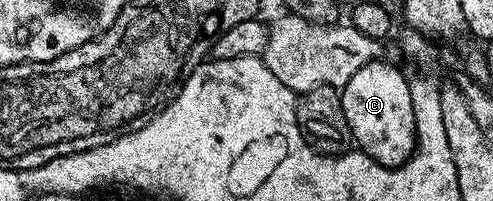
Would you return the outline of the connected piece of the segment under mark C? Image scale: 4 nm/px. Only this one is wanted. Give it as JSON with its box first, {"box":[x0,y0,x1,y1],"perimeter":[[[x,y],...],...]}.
{"box":[341,59,415,165],"perimeter":[[[387,59],[370,61],[341,90],[341,107],[345,111],[347,132],[356,141],[358,152],[372,157],[378,165],[404,165],[415,151],[415,116],[408,74],[403,74]]]}

